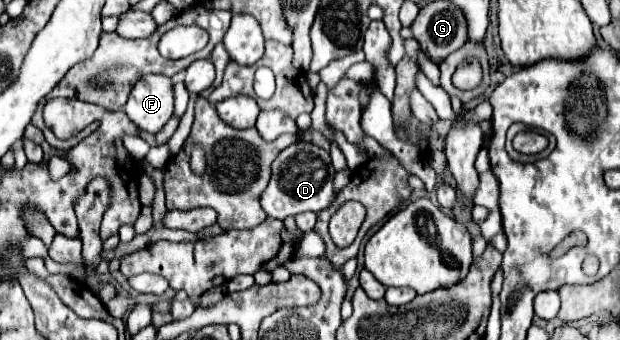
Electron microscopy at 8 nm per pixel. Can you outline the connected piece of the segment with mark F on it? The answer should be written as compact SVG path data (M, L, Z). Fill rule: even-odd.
M144 75L134 85L124 113L138 129L158 133L174 113L172 79L164 75Z

